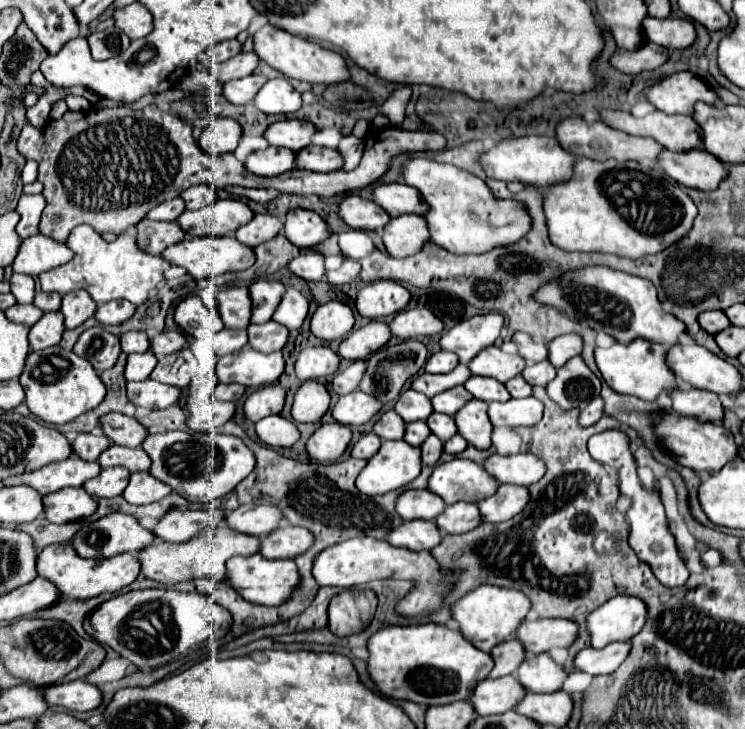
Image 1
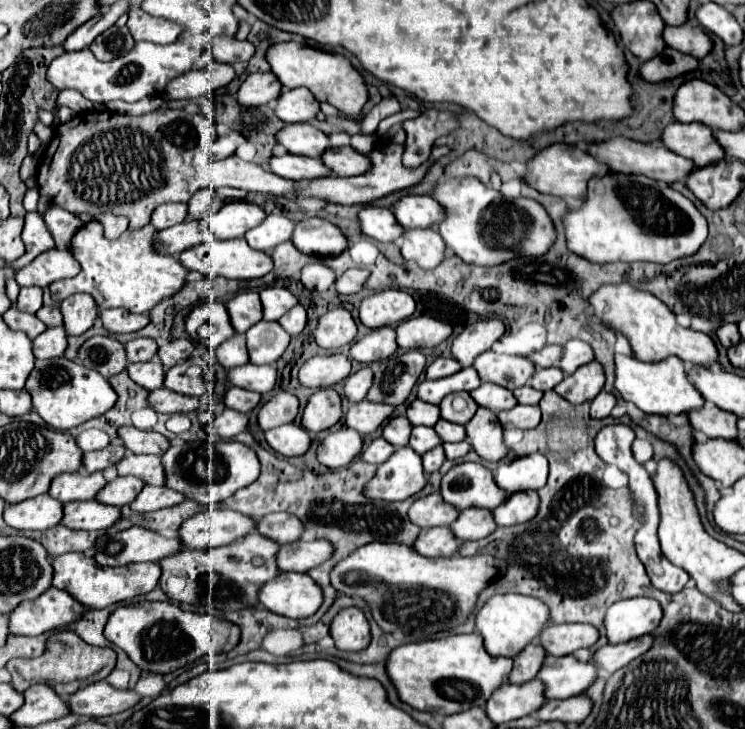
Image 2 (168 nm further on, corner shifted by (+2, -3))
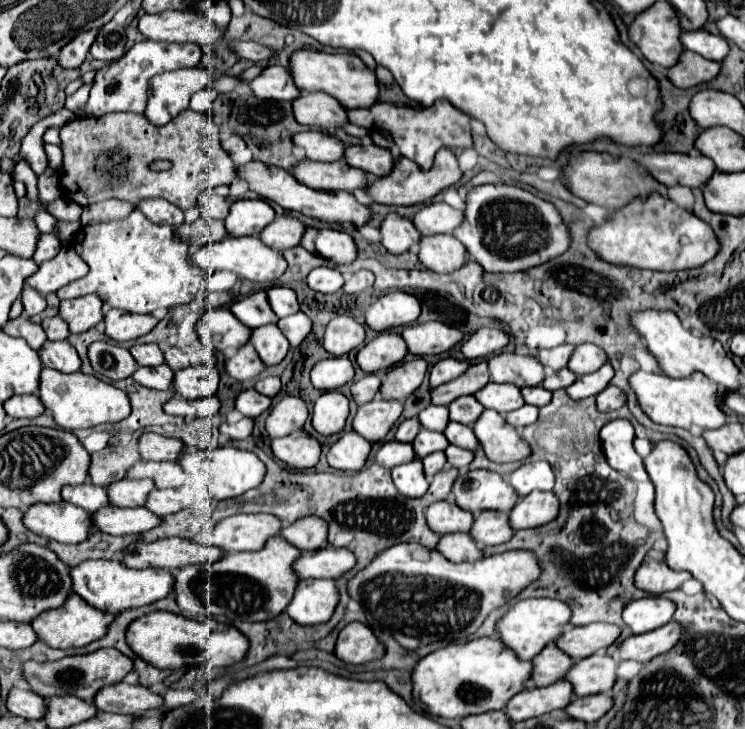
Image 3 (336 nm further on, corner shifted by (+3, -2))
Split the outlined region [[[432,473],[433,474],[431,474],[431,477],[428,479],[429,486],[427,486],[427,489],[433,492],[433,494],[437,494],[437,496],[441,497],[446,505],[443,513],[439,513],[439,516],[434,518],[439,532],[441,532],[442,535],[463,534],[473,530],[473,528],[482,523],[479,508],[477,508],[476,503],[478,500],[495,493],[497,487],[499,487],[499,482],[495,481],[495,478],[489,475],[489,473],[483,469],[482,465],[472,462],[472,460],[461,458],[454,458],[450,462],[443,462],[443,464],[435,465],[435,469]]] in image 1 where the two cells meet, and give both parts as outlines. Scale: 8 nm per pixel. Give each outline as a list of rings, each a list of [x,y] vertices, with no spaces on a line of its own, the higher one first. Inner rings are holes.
[[[454,458],[435,465],[432,473],[427,489],[441,497],[445,505],[459,501],[477,503],[499,487],[499,482],[472,460]]]
[[[462,501],[446,505],[434,521],[442,535],[467,533],[482,523],[476,503]]]

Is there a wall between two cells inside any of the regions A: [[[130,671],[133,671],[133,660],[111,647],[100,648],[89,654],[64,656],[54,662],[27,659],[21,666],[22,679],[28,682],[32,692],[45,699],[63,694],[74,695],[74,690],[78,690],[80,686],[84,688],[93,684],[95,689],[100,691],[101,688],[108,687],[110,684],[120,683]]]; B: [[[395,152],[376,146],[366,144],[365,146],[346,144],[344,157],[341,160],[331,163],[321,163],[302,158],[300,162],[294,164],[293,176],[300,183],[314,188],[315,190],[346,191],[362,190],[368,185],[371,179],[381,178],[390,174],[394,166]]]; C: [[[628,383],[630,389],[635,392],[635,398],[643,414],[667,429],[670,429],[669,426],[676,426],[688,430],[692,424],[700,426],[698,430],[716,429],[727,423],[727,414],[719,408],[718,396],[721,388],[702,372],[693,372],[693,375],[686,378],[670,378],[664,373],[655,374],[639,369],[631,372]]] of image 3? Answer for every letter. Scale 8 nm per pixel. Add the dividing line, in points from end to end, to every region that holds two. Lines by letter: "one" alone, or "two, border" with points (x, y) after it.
A: one
B: two, border (342, 159), (350, 165), (361, 169), (370, 179)
C: one

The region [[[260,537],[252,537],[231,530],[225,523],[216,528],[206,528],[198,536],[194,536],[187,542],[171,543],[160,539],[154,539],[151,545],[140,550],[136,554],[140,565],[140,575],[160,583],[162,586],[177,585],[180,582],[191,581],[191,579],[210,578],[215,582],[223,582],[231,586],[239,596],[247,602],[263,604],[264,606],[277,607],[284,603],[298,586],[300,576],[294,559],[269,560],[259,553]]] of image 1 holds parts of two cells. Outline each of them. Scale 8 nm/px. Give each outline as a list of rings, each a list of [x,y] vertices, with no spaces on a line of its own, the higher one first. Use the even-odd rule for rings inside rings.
[[[225,523],[216,528],[206,528],[198,536],[187,542],[171,543],[154,539],[151,545],[136,554],[140,565],[140,575],[160,583],[162,586],[177,585],[191,579],[210,578],[223,582],[226,576],[226,563],[232,556],[248,556],[259,553],[260,537],[252,537],[231,530]]]
[[[260,553],[248,556],[232,556],[226,563],[225,584],[231,586],[247,602],[277,607],[284,603],[298,586],[300,576],[294,559],[269,560]]]

